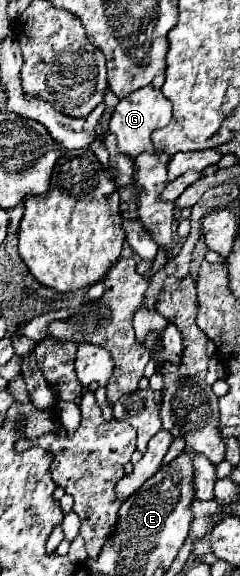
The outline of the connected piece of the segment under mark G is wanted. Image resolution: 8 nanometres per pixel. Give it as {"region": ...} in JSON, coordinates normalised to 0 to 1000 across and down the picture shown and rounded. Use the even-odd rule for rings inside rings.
{"region":[[[600,149],[550,163],[533,163],[525,170],[508,170],[467,198],[458,208],[458,229],[492,240],[492,257],[500,264],[517,264],[542,274],[567,274],[592,264],[633,264],[650,267],[650,260],[633,257],[633,229],[650,222],[675,222],[683,215],[700,215],[717,201],[717,181],[708,174],[683,170],[683,163],[642,153],[642,149]]]}

